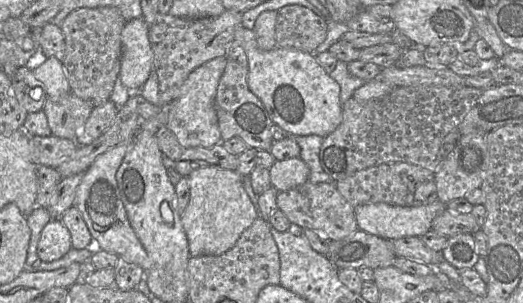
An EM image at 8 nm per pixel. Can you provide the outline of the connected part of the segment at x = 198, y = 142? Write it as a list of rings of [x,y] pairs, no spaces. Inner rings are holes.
[[[218,57],[192,71],[177,91],[177,96],[168,106],[166,127],[175,134],[184,149],[211,148],[223,142],[215,110],[215,97],[227,60],[227,57]]]

